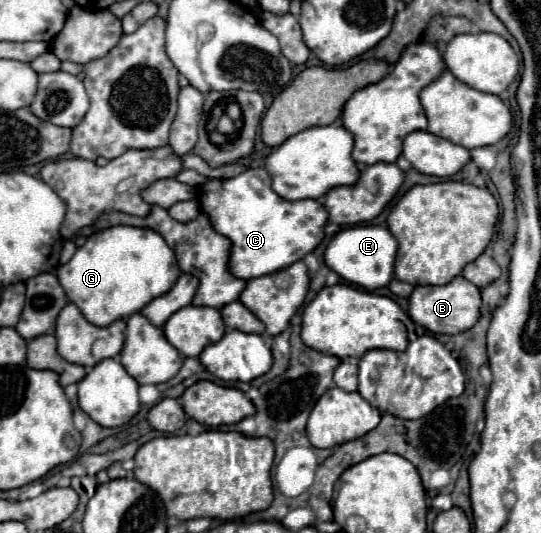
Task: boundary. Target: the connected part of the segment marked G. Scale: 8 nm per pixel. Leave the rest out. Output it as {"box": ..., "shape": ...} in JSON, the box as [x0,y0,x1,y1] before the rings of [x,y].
{"box":[56,226,180,326],"shape":[[[112,226],[92,234],[72,260],[56,270],[68,300],[80,308],[94,326],[108,326],[118,318],[140,312],[150,300],[166,294],[180,276],[170,246],[148,228]]]}

